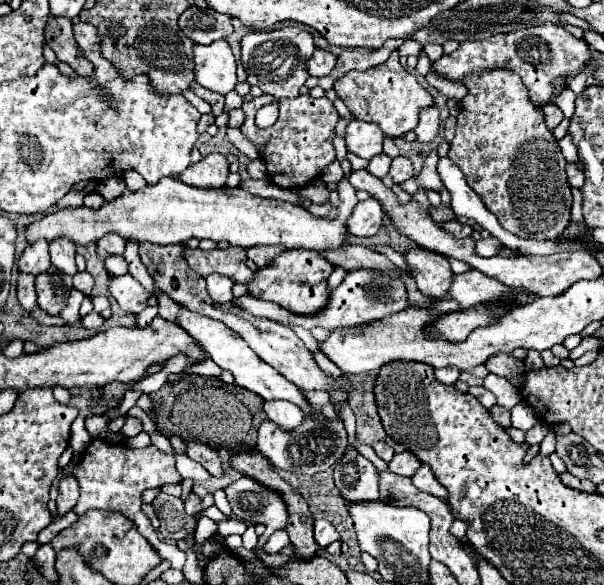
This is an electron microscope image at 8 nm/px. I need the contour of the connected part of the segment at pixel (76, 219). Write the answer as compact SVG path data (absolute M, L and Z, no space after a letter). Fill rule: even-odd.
M350 174L338 182L340 194L340 216L334 220L324 220L312 216L304 206L290 204L284 200L268 200L254 196L242 188L218 188L218 190L202 190L190 188L178 178L160 178L156 186L146 186L140 192L126 190L124 196L114 202L106 202L100 210L90 210L86 206L58 210L40 218L38 222L26 228L28 244L46 238L52 242L54 238L66 236L76 244L88 246L90 242L98 242L104 234L116 232L124 240L132 238L134 242L152 242L152 244L186 244L190 238L198 240L226 240L230 246L262 246L262 244L282 244L286 248L306 248L306 250L330 250L342 248L346 232L346 220L354 206L358 204L356 188L350 186Z

